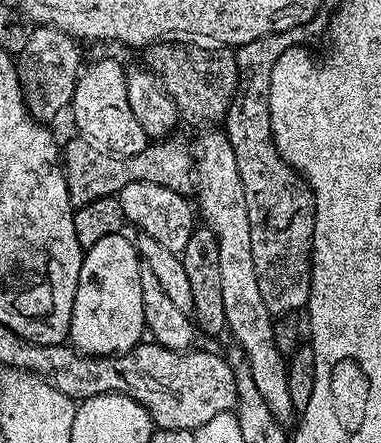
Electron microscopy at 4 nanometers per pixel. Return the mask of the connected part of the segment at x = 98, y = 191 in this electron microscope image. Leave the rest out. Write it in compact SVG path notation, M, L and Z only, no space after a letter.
M75 138L62 148L62 163L66 174L66 186L70 202L74 206L94 202L94 198L116 196L130 182L154 182L166 186L178 194L191 197L194 192L193 149L177 138L165 138L150 142L137 156L114 156L99 148L90 140Z

